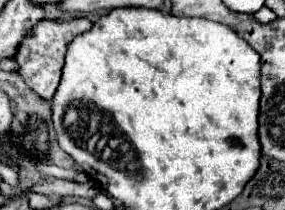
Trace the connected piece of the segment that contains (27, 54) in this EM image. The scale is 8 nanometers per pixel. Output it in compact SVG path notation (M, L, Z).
M84 17L80 19L70 19L70 21L40 21L30 37L26 37L26 41L20 45L18 53L16 53L16 61L20 65L20 75L26 79L28 87L32 91L36 91L42 99L50 101L56 93L56 87L60 83L60 77L62 77L62 67L64 67L64 55L66 55L66 49L68 49L68 43L80 35L80 33L86 33L88 29L92 27L92 23Z

